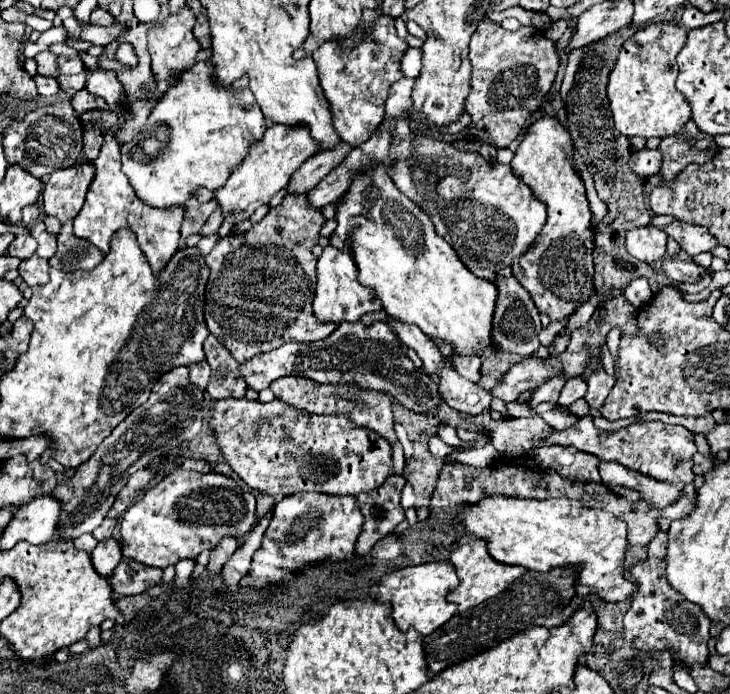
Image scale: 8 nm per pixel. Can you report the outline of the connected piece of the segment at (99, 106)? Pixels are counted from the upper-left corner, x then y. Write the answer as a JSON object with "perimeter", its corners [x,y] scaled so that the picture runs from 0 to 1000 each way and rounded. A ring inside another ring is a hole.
{"perimeter":[[[110,130],[101,141],[99,141],[99,153],[107,164],[115,164],[115,161],[123,161],[123,159],[145,159],[145,147],[140,141],[132,141],[126,138],[123,133],[118,130]]]}

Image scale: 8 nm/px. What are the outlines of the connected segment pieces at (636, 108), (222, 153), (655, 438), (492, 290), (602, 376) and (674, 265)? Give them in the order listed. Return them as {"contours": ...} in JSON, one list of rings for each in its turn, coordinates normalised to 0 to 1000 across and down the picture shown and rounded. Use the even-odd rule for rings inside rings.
{"contours":[[[[893,32],[882,35],[852,63],[841,101],[833,110],[830,130],[841,179],[855,196],[912,199],[929,193],[940,173],[945,173],[945,153],[923,121],[929,107],[929,98],[923,98],[923,81],[932,75],[937,61],[940,43],[934,37],[921,32]]],[[[288,89],[266,92],[266,98],[249,110],[247,121],[222,138],[181,205],[167,210],[167,248],[197,294],[208,300],[236,300],[258,291],[274,271],[299,274],[315,242],[332,231],[337,207],[359,196],[364,176],[359,173],[356,156],[348,153],[337,110],[315,127],[321,127],[323,138],[293,115],[293,95]],[[334,150],[345,150],[348,156],[334,159]]],[[[797,599],[786,614],[773,620],[756,620],[745,640],[767,640],[767,643],[786,643],[803,654],[811,654],[830,666],[847,666],[860,677],[877,680],[896,692],[907,695],[926,695],[923,669],[934,660],[945,660],[953,651],[951,628],[934,614],[918,614],[910,608],[874,608],[860,617],[844,622],[825,622],[811,611],[811,599]]],[[[510,236],[501,239],[493,251],[488,251],[460,291],[460,331],[452,340],[452,352],[458,357],[479,357],[479,366],[490,386],[490,403],[496,412],[504,412],[521,429],[526,447],[534,455],[545,455],[545,461],[556,467],[573,470],[581,481],[597,484],[603,490],[614,490],[622,496],[630,513],[647,513],[649,504],[660,510],[674,510],[677,501],[671,496],[674,484],[674,452],[679,438],[679,412],[671,403],[655,401],[630,378],[622,357],[597,337],[589,314],[553,282],[532,254],[529,236]],[[510,271],[518,274],[518,282],[507,285]]],[[[814,513],[805,524],[803,524],[803,533],[797,539],[797,548],[803,550],[805,556],[805,565],[800,571],[800,576],[811,585],[811,588],[822,588],[836,565],[836,559],[841,556],[841,542],[833,539],[825,527],[825,522]]],[[[915,372],[915,375],[910,375],[910,392],[912,392],[912,401],[918,401],[918,406],[953,409],[970,389],[945,375],[937,378],[937,375],[926,375],[926,372]]]]}

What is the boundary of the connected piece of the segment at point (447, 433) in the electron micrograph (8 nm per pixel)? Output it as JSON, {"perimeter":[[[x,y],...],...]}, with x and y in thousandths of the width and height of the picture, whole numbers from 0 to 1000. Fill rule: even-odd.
{"perimeter":[[[604,611],[599,621],[600,630],[603,630],[612,641],[619,643],[623,648],[636,648],[637,641],[630,637],[625,625],[625,618],[615,611]]]}

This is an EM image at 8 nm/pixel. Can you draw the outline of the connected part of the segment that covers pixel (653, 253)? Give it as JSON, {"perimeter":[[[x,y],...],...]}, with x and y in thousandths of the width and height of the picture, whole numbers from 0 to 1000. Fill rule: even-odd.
{"perimeter":[[[899,326],[866,329],[858,334],[858,360],[877,378],[899,380],[912,369],[915,340]]]}

